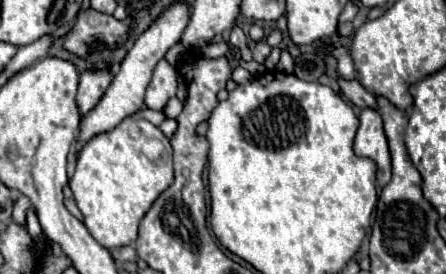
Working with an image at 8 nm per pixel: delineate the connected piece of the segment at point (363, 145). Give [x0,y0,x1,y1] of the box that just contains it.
[355,108,391,186]

